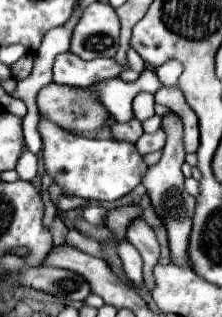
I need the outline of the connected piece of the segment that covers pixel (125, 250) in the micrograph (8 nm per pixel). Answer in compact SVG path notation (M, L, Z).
M117 240L119 246L117 246L117 252L123 260L123 266L125 266L125 274L127 278L135 284L135 286L143 286L143 260L141 260L141 254L133 248L133 244L129 244L127 240Z

